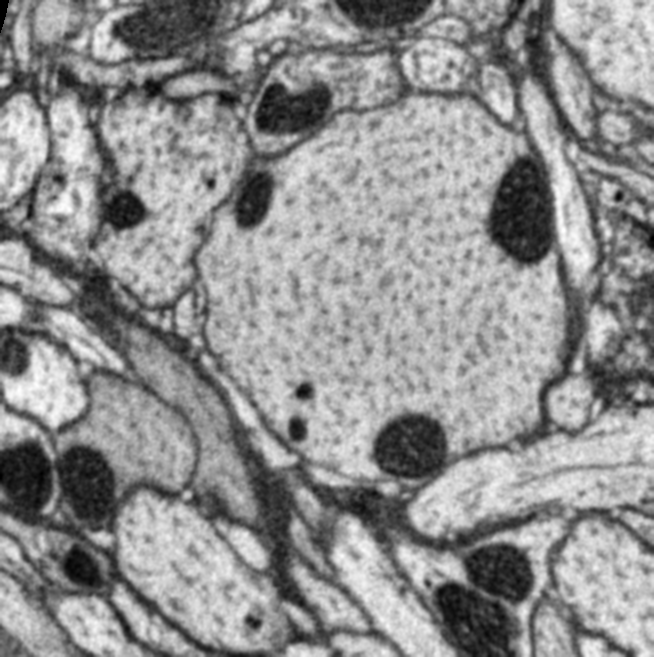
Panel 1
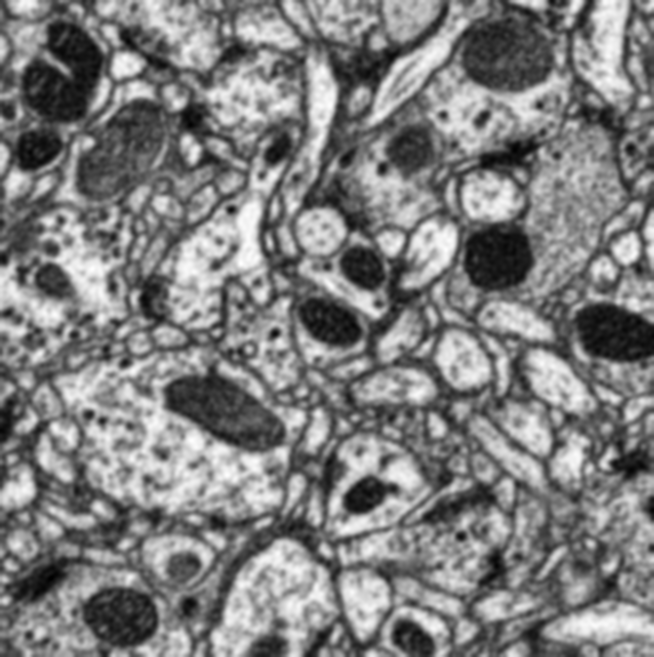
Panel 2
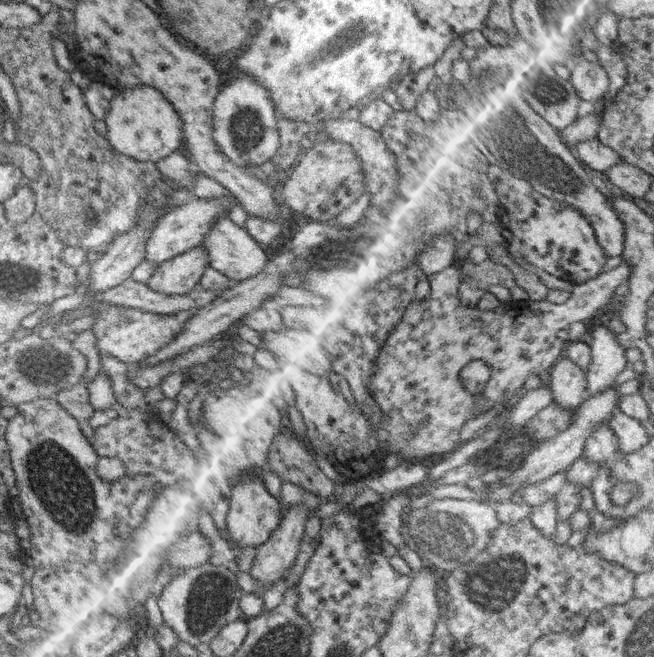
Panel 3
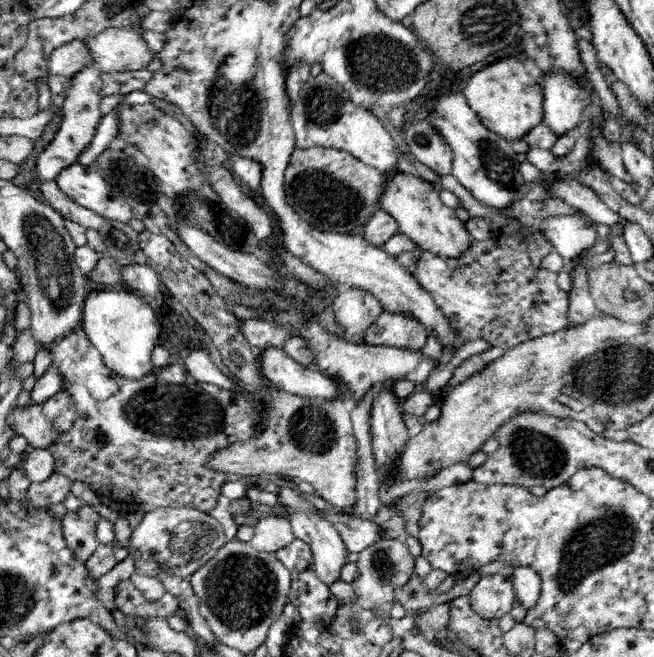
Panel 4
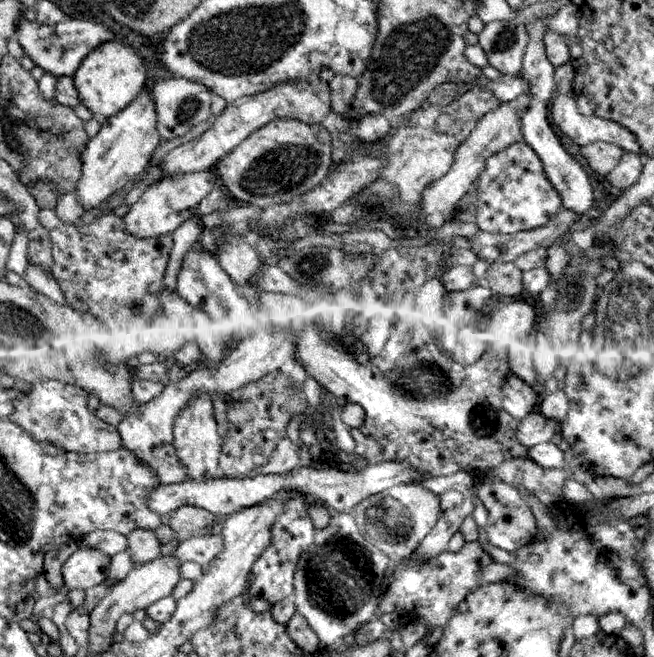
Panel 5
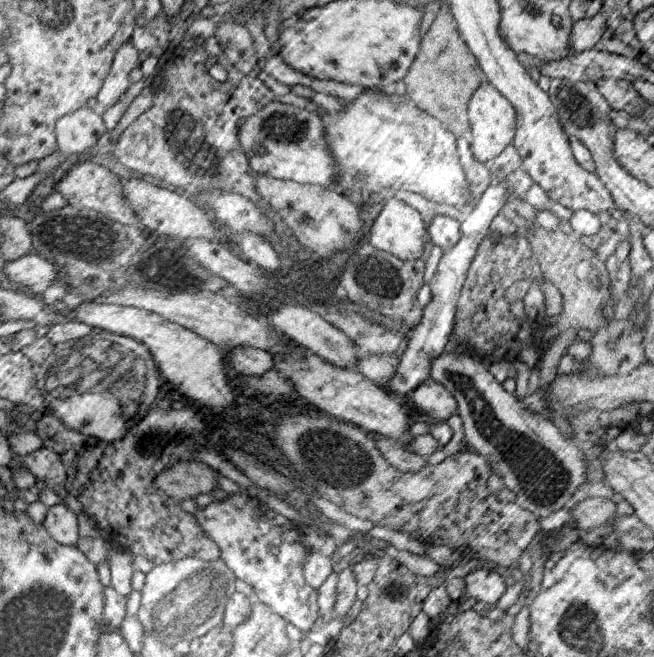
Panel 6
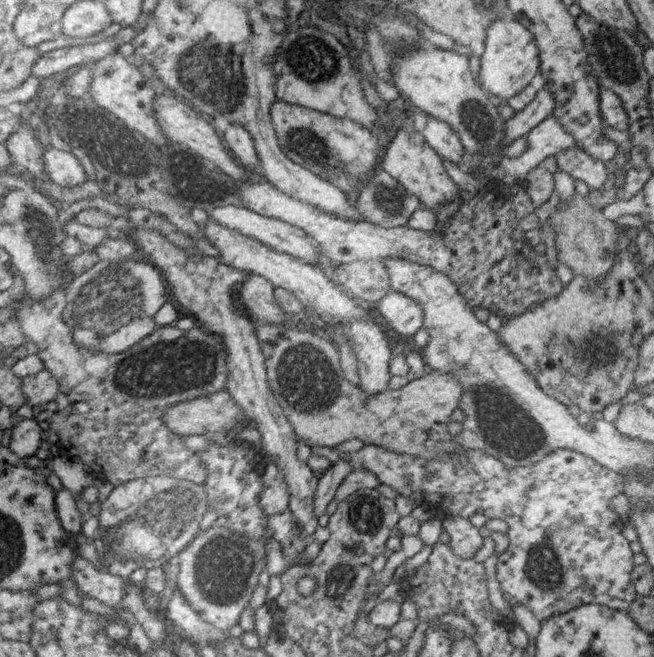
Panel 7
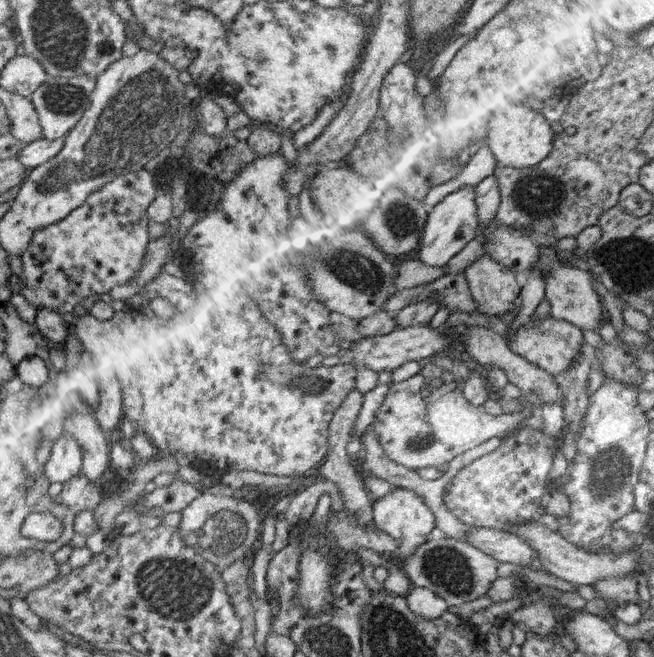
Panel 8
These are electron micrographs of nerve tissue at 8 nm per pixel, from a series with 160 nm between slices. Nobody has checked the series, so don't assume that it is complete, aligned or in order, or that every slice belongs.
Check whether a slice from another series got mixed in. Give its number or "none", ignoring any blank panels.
1

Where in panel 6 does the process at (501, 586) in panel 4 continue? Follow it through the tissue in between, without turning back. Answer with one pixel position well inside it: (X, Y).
(482, 585)

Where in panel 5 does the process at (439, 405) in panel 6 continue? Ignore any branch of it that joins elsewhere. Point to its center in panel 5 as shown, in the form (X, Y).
(201, 283)

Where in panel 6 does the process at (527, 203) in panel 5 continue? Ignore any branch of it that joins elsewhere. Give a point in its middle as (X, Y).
(29, 270)

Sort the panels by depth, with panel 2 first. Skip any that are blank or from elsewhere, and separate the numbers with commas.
2, 8, 3, 5, 4, 7, 6

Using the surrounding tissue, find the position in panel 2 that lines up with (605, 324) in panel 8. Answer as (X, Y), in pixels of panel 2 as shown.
(563, 386)

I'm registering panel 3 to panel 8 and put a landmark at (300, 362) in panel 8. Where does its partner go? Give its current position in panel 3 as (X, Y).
(341, 366)

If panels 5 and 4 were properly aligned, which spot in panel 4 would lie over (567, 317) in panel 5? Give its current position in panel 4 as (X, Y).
(53, 301)

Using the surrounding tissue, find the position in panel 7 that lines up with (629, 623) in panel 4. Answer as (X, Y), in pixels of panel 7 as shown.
(601, 592)

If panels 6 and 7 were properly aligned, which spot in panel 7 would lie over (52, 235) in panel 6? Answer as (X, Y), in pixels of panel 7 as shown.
(64, 126)

